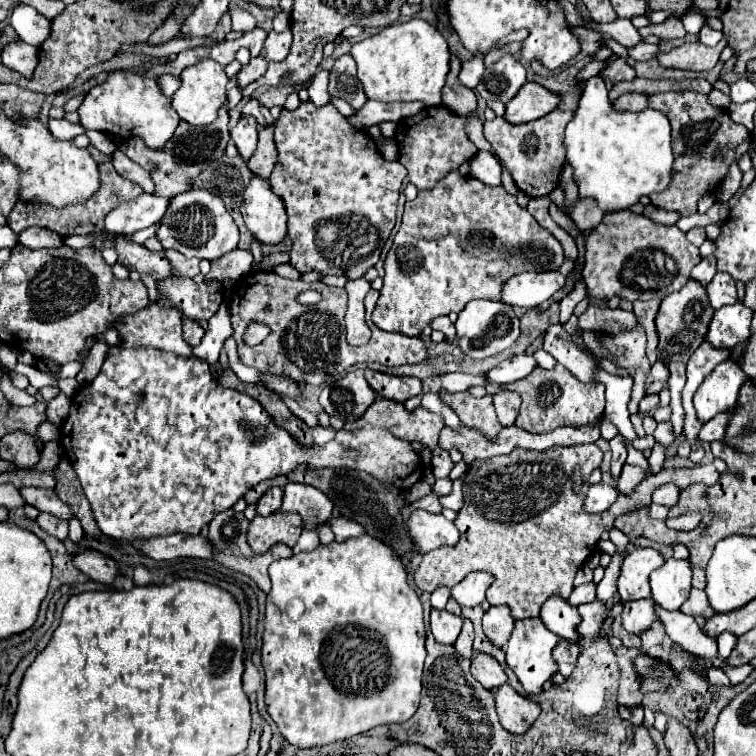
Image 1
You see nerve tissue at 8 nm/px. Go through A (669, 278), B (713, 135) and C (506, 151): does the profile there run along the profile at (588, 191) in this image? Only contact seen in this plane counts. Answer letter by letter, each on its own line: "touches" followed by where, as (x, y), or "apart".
A: touches (616, 212)
B: touches (671, 148)
C: touches (564, 135)

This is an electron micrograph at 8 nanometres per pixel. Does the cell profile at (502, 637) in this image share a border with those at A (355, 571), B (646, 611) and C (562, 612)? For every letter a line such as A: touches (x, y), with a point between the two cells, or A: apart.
A: apart
B: apart
C: apart

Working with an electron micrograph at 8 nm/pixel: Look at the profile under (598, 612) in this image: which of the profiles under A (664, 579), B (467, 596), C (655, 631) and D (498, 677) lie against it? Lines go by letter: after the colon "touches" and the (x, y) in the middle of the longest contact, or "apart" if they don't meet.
A: apart
B: apart
C: apart
D: apart

